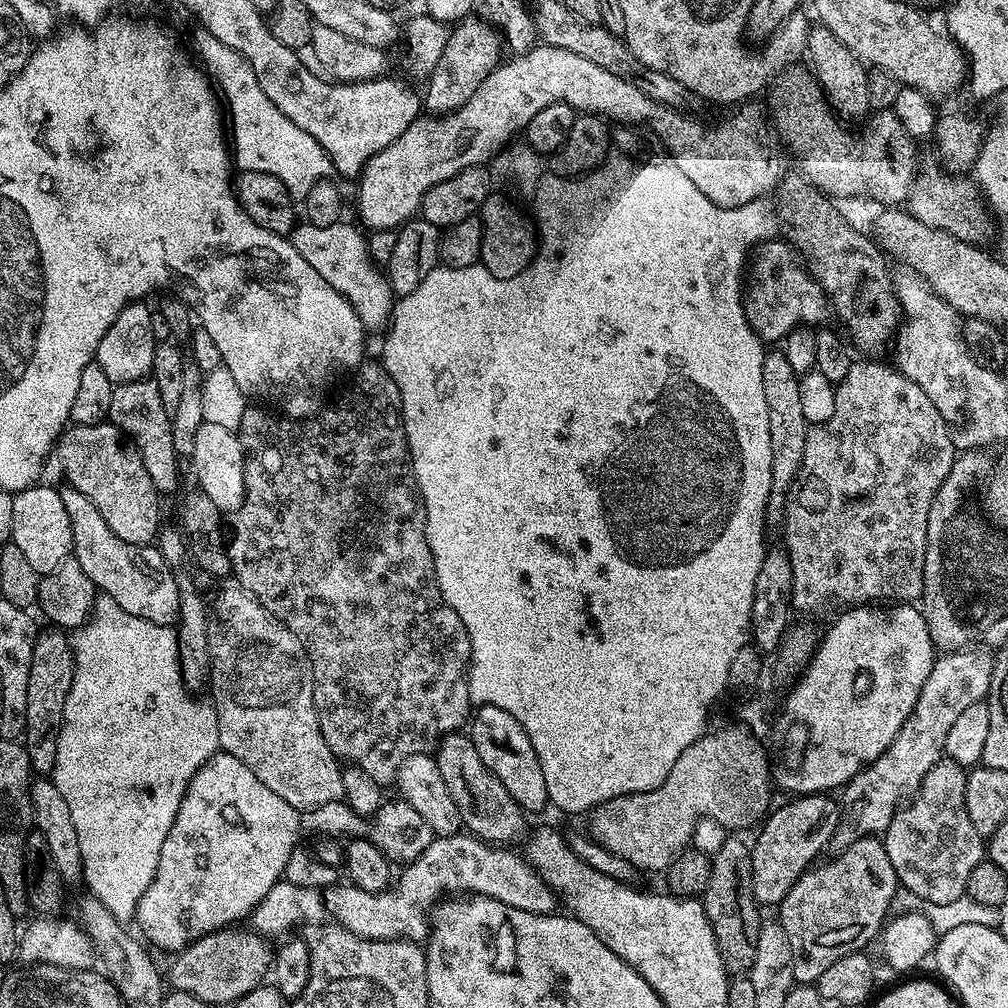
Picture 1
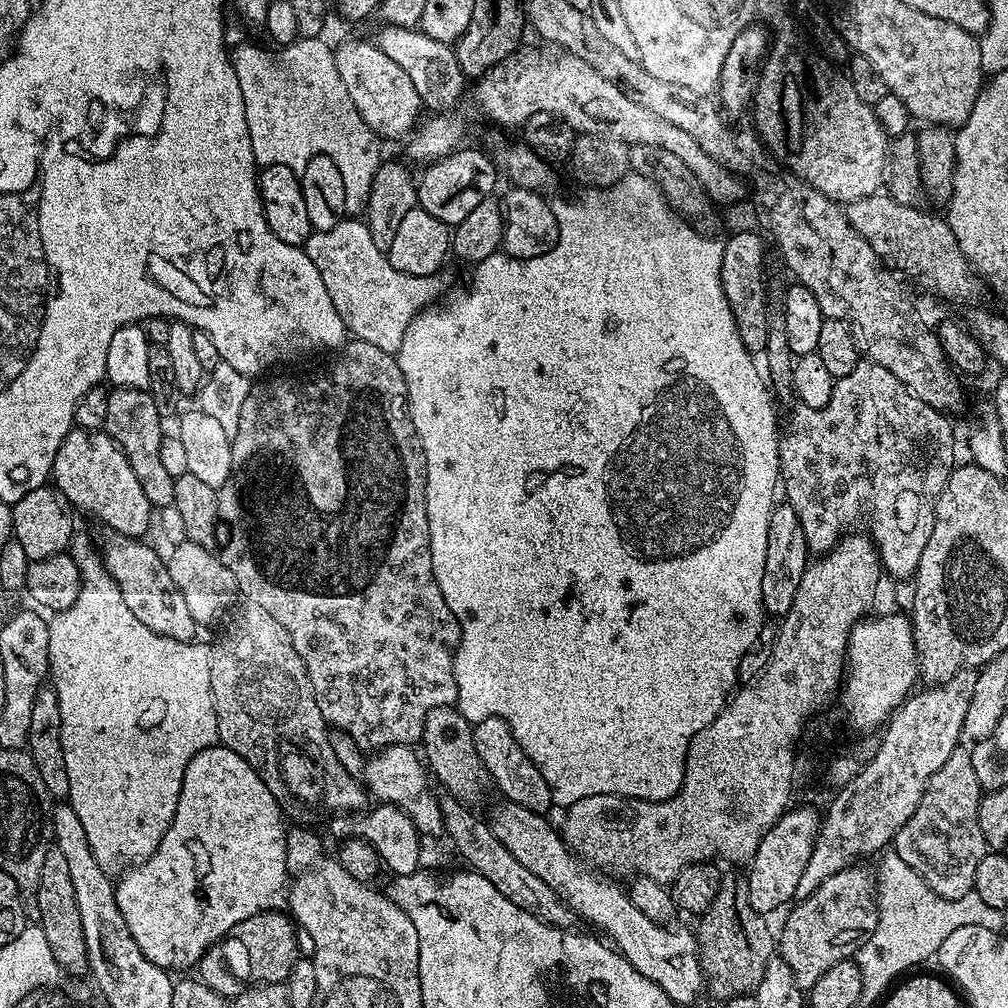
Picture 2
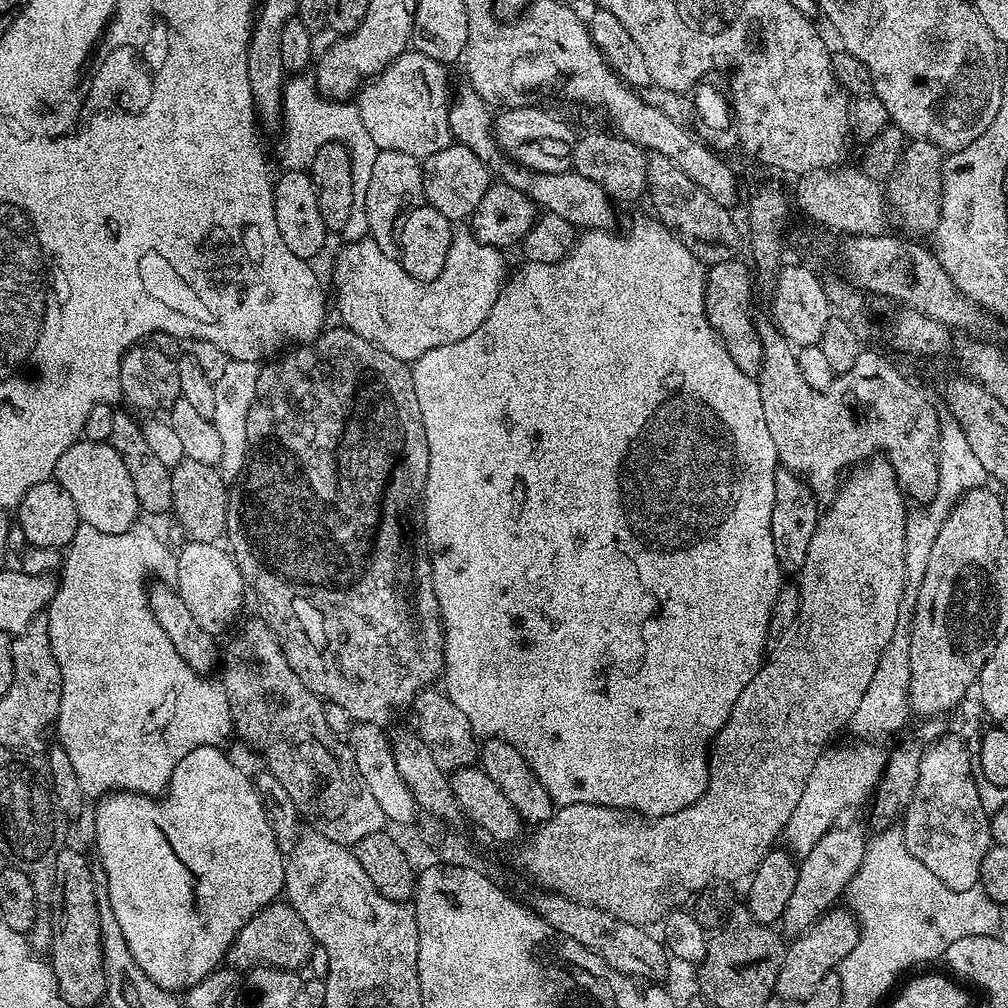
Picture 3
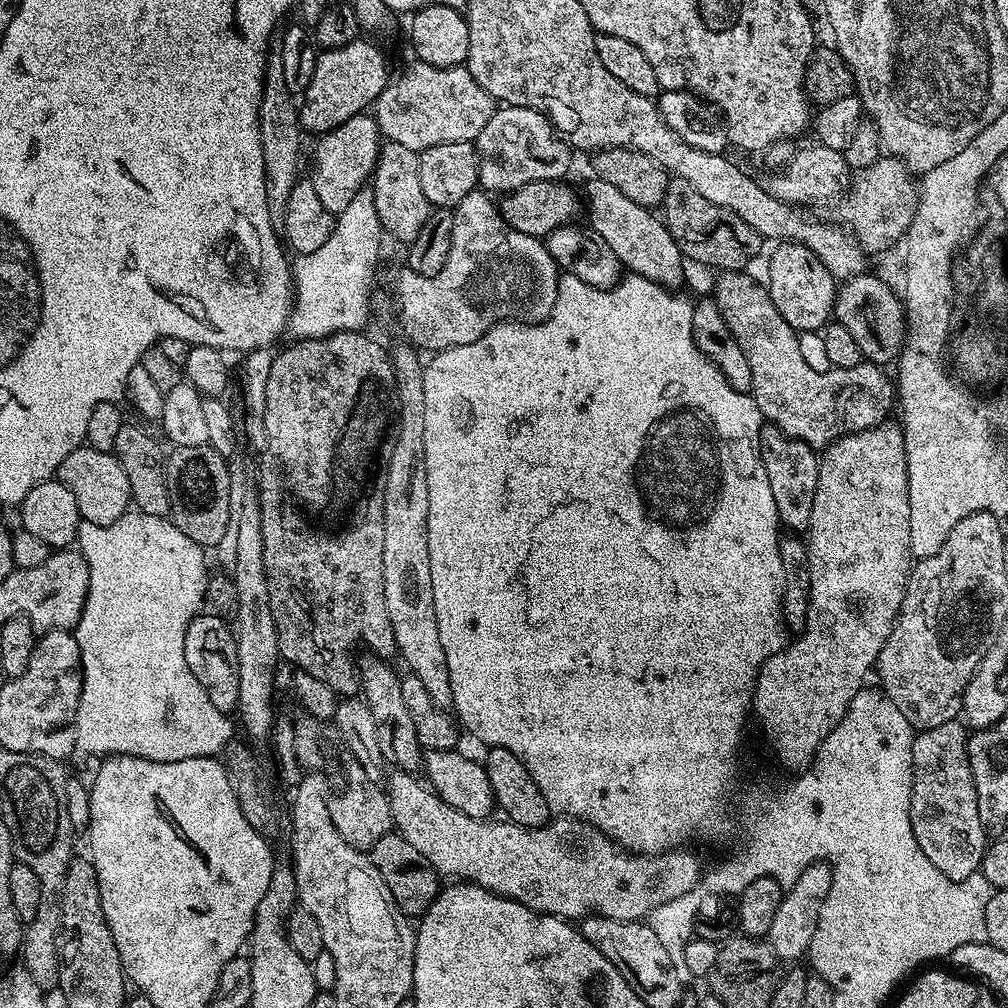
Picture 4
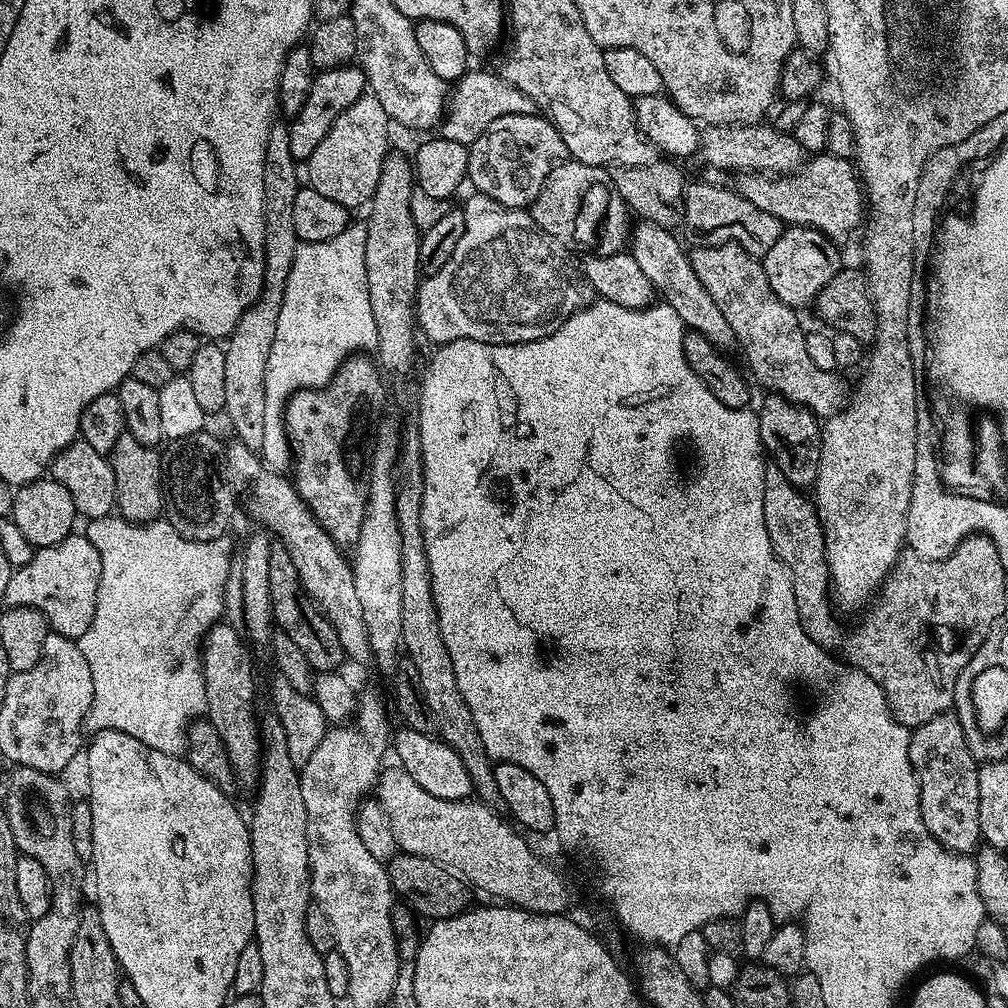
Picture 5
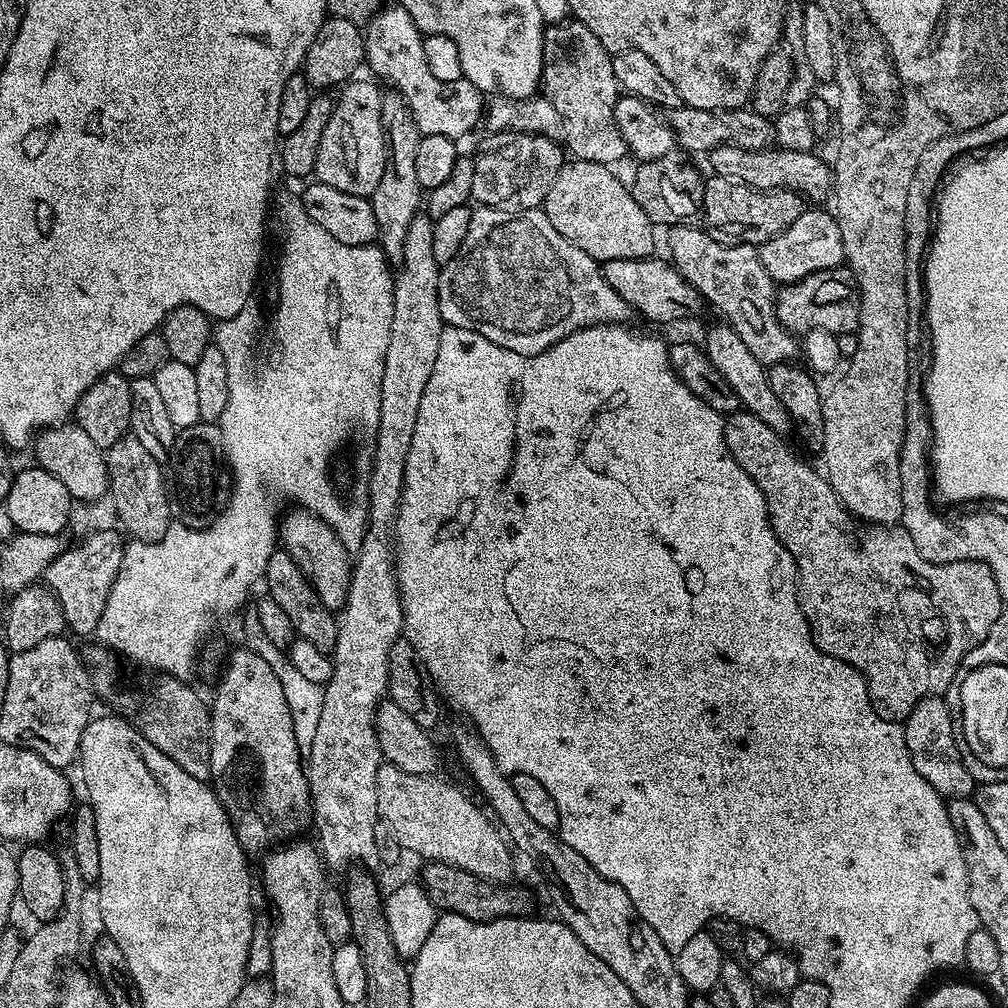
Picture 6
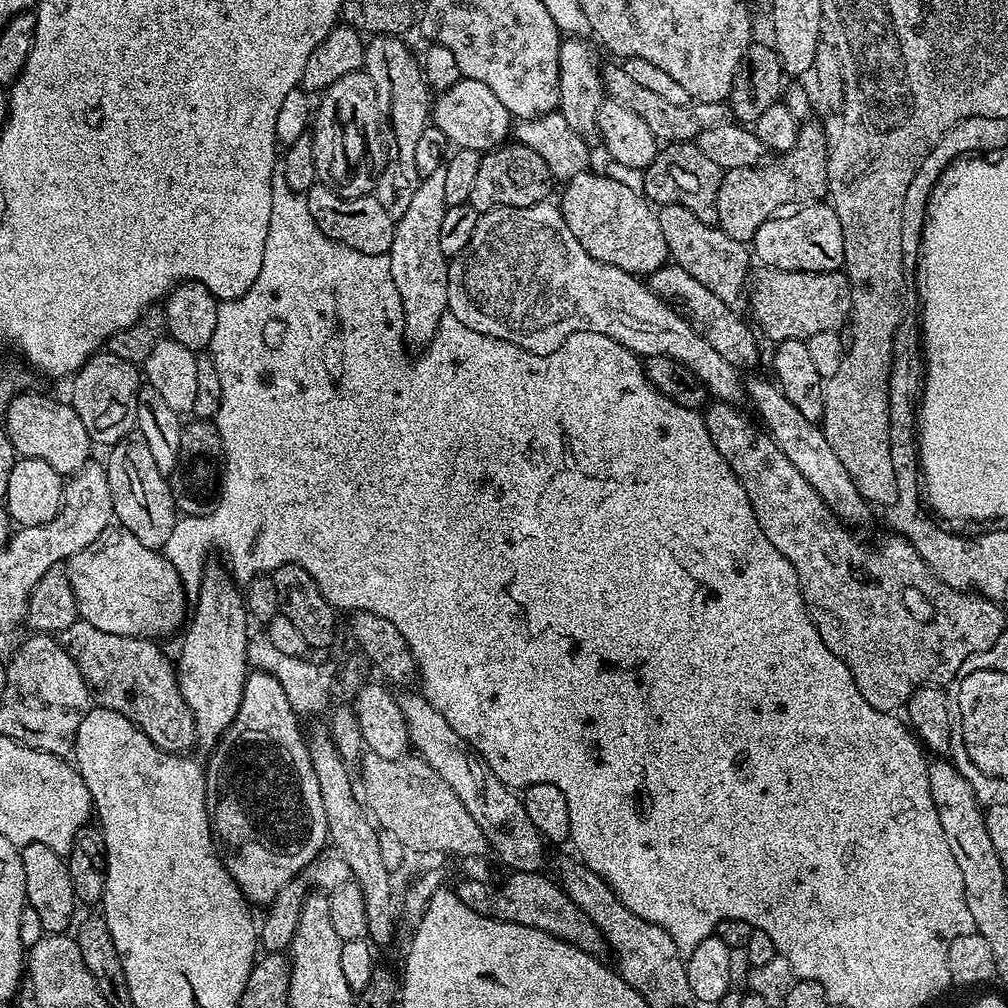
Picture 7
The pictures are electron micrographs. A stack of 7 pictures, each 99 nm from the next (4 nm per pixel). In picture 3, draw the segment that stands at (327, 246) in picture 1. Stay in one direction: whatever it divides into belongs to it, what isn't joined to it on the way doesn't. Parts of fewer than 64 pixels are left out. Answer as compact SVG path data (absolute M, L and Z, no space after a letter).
M468 230L453 235L442 274L428 284L410 278L399 259L378 250L378 242L363 239L341 250L332 272L336 283L334 308L340 311L339 323L405 362L415 362L426 350L453 344L474 334L490 314L510 272L504 265L505 253L478 242Z

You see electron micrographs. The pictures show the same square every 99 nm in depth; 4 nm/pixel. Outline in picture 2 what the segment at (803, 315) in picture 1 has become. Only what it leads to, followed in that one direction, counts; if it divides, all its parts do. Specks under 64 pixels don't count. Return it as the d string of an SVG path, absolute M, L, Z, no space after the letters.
M736 232L726 240L722 260L722 290L726 294L726 302L730 302L742 346L746 346L750 353L760 354L768 337L768 288L766 280L764 284L765 237L756 232Z

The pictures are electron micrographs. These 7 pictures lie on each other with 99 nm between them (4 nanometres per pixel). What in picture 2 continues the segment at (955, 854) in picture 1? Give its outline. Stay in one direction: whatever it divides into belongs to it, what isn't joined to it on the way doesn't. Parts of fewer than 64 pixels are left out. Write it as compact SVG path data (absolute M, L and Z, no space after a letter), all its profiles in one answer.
M956 748L938 774L930 778L922 802L918 802L918 810L910 814L894 841L894 855L914 869L934 894L947 900L962 898L973 891L978 862L982 862L990 850L986 838L982 838L982 826L978 826L982 789L978 774L974 774L973 753L966 748Z

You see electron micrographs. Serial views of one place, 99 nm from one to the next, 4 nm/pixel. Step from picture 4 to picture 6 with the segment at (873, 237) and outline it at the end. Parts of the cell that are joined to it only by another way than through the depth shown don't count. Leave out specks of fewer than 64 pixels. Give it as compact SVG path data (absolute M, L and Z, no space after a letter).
M719 145L707 153L706 160L712 163L711 171L727 180L735 180L738 184L749 184L751 188L762 192L773 190L795 190L801 197L812 202L824 202L829 199L834 188L834 172L824 160L816 157L815 151L795 152L779 146L764 149L740 149L738 145Z

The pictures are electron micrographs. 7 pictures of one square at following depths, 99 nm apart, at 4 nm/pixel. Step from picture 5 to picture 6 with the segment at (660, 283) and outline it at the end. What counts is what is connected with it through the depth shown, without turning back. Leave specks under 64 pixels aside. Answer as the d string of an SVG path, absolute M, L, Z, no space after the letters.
M719 323L705 334L704 340L702 339L702 347L708 353L710 362L714 362L718 374L722 374L726 378L726 382L730 382L730 390L734 390L734 394L738 394L743 411L762 418L762 422L766 422L766 426L770 426L770 430L781 434L787 433L787 428L789 431L793 427L794 421L788 415L786 406L782 406L782 402L778 402L778 396L774 394L774 390L770 390L768 368L762 362L758 362L758 358L754 358L754 354L750 354L746 342L742 342L742 338L738 338L738 334L728 323Z

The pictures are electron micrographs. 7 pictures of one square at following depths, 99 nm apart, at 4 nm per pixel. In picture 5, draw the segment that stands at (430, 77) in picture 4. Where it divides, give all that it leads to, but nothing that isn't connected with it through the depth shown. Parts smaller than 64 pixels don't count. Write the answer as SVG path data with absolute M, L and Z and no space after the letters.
M469 70L462 79L455 81L446 104L444 119L438 128L439 135L470 146L481 134L488 131L490 122L510 114L531 116L537 111L536 103L525 92L505 82L495 71L492 72Z

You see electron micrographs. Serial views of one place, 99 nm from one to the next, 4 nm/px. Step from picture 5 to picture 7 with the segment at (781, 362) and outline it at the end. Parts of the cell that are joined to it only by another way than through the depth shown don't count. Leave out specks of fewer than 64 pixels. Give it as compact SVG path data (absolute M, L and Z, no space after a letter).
M665 203L663 207L664 209L659 209L658 215L671 263L682 266L686 274L698 278L698 282L702 282L702 286L706 286L710 294L718 294L722 302L739 305L740 295L743 292L745 295L750 284L749 249L741 241L730 238L730 234L726 234L716 224L702 222L702 218L686 210L686 206Z

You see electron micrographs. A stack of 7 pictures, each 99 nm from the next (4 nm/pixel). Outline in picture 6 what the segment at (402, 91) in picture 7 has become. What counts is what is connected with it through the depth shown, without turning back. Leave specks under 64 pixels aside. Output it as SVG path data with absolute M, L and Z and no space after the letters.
M395 90L384 92L382 102L382 126L386 137L386 152L390 162L385 163L384 173L370 197L374 218L378 222L378 243L380 251L392 262L403 261L406 230L422 208L422 189L414 171L414 157L422 133L414 122L406 102Z

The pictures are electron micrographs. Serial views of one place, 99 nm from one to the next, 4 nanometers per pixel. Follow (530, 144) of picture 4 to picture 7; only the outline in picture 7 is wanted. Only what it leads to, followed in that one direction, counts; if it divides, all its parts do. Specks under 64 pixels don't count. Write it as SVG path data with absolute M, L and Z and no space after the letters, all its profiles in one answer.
M505 142L481 155L478 174L474 178L474 190L470 190L468 203L481 214L495 208L525 208L543 204L549 199L548 191L552 184L554 185L554 178L542 154L534 154L530 146L519 142Z

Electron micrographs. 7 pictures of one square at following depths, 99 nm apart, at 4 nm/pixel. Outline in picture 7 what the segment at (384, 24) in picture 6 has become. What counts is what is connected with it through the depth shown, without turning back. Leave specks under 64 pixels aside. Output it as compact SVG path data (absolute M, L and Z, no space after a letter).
M463 78L435 97L430 108L430 120L435 128L446 134L449 145L469 148L481 154L500 147L509 139L514 128L512 113L508 112L489 86Z

